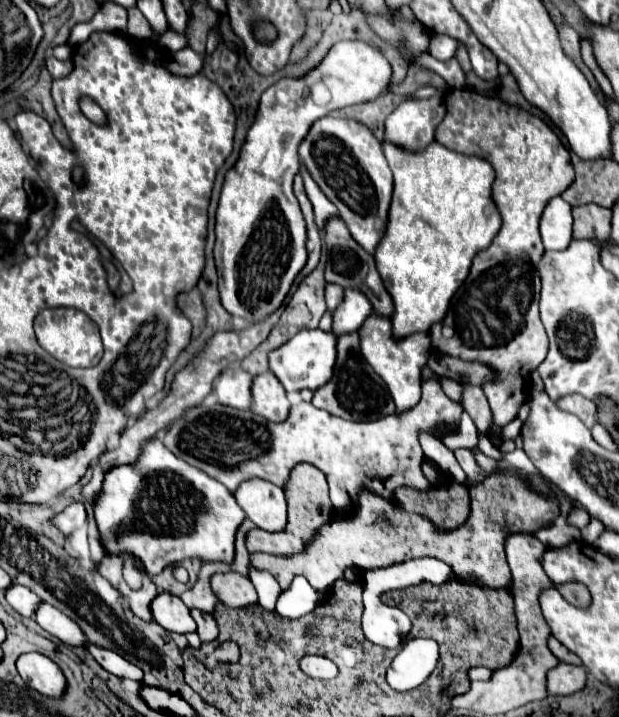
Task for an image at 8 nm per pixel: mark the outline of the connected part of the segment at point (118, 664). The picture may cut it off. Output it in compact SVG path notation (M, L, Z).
M86 646L86 648L96 658L96 662L102 664L102 668L112 672L114 676L130 678L130 680L136 680L136 682L138 682L138 676L140 676L142 684L144 684L144 672L140 668L136 668L132 662L128 662L126 658L122 658L122 656L114 654L114 652L108 652L104 648L92 648L92 646Z

